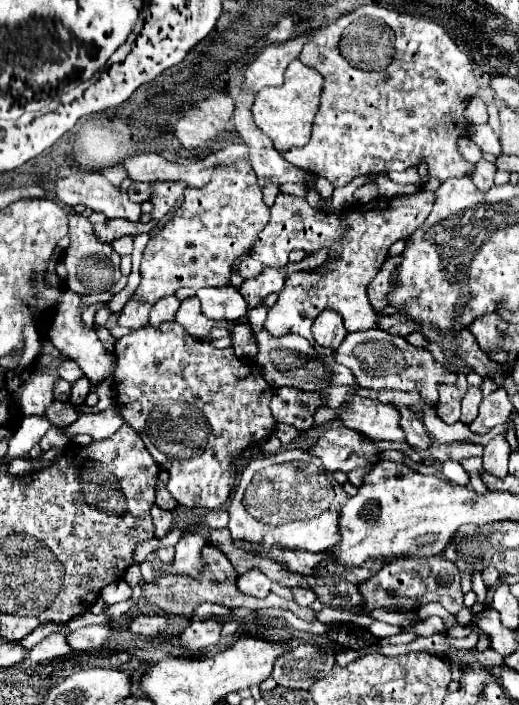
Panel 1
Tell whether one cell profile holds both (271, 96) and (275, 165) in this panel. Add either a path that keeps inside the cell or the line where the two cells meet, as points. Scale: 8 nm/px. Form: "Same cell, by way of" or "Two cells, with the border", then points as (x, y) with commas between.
Two cells, with the border (255, 94), (251, 108), (254, 123), (258, 126), (258, 129), (261, 129), (272, 140), (273, 146), (283, 154)

